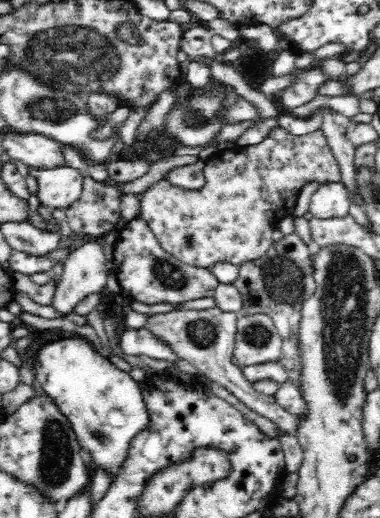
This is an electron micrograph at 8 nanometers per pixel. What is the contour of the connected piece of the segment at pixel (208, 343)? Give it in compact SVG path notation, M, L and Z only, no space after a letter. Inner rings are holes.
M217 306L202 310L174 309L166 313L146 315L144 330L150 331L155 338L162 340L180 360L187 360L202 375L225 386L226 391L236 396L247 408L272 421L280 430L295 434L300 424L300 417L282 408L273 395L258 393L253 388L253 383L243 376L240 368L232 364L237 331L236 320L236 313L224 312Z

